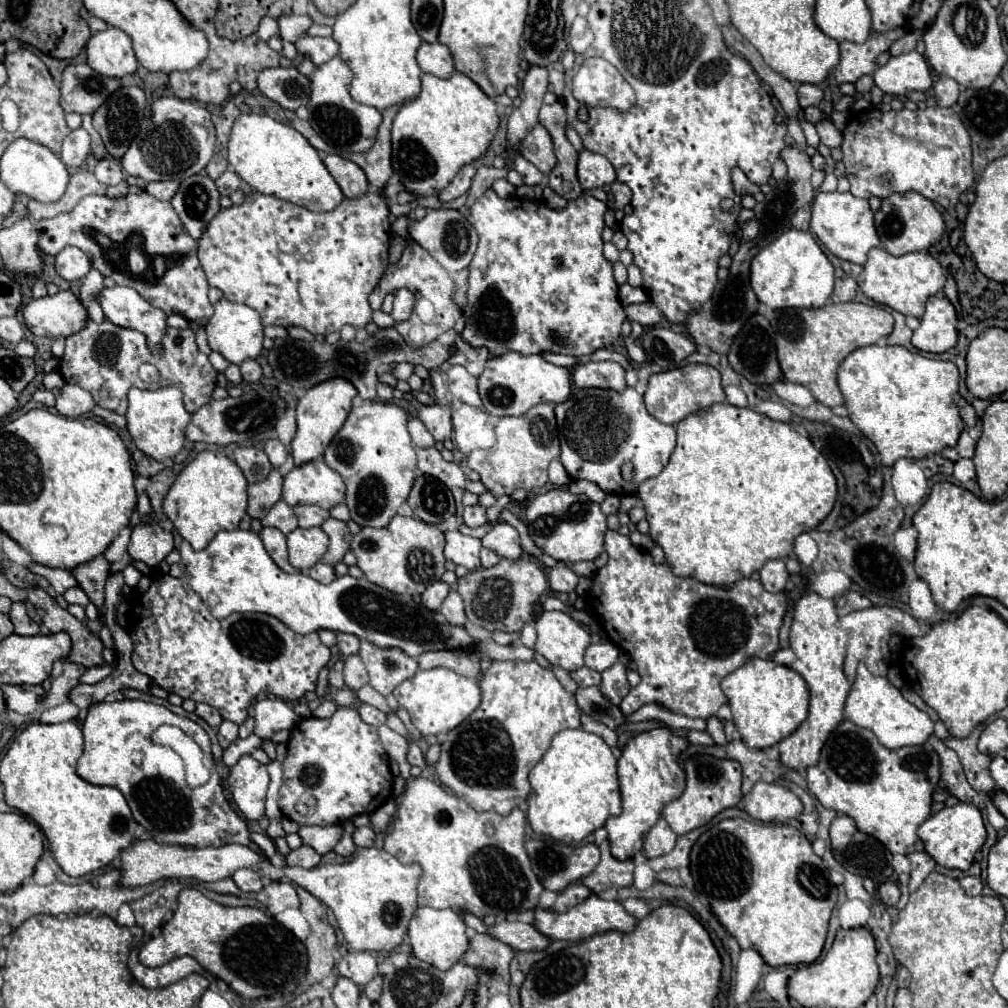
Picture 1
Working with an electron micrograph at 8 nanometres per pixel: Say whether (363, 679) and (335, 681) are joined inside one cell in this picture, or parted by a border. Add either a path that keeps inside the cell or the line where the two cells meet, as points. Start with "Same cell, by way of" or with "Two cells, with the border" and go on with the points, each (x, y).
Two cells, with the border (344, 658), (344, 669), (342, 674), (344, 677), (346, 687)

